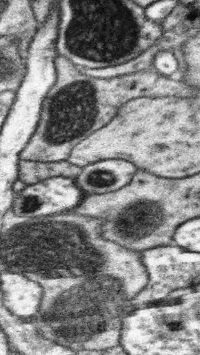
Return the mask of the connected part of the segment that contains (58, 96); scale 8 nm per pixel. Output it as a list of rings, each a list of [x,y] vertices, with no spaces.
[[[57,53],[53,61],[57,71],[57,81],[43,101],[41,119],[35,133],[31,135],[25,149],[19,153],[21,161],[35,161],[35,163],[67,161],[73,147],[81,143],[81,139],[85,139],[89,133],[105,127],[125,103],[133,99],[175,97],[177,91],[181,89],[177,79],[165,79],[155,69],[137,71],[137,73],[115,77],[115,79],[89,79],[67,57],[61,57]]]

